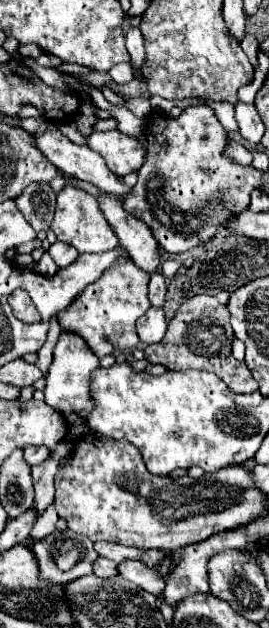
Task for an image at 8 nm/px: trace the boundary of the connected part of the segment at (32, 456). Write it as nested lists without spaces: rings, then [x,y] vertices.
[[[25,447],[25,449],[23,449],[23,455],[25,455],[25,461],[27,461],[31,467],[35,467],[37,463],[43,463],[43,461],[47,459],[49,451],[47,451],[47,447]]]

